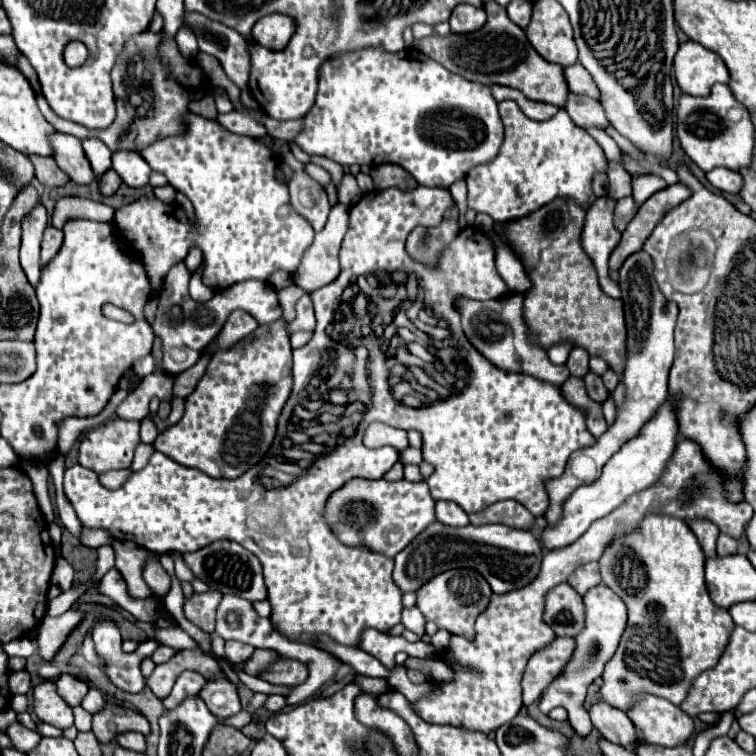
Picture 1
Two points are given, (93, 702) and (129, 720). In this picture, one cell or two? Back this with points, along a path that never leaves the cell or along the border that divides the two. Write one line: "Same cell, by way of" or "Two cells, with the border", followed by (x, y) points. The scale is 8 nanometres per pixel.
Two cells, with the border (93, 715), (95, 715), (95, 713), (99, 713), (99, 711), (102, 711), (104, 709), (104, 706), (107, 706), (109, 702)

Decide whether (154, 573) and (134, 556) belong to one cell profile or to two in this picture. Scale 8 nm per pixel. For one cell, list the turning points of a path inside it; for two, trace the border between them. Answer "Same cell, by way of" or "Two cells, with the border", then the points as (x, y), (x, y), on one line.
Two cells, with the border (152, 594), (151, 588), (148, 586), (148, 583), (145, 581), (144, 578), (144, 567), (146, 566), (146, 563), (149, 559), (159, 560)

